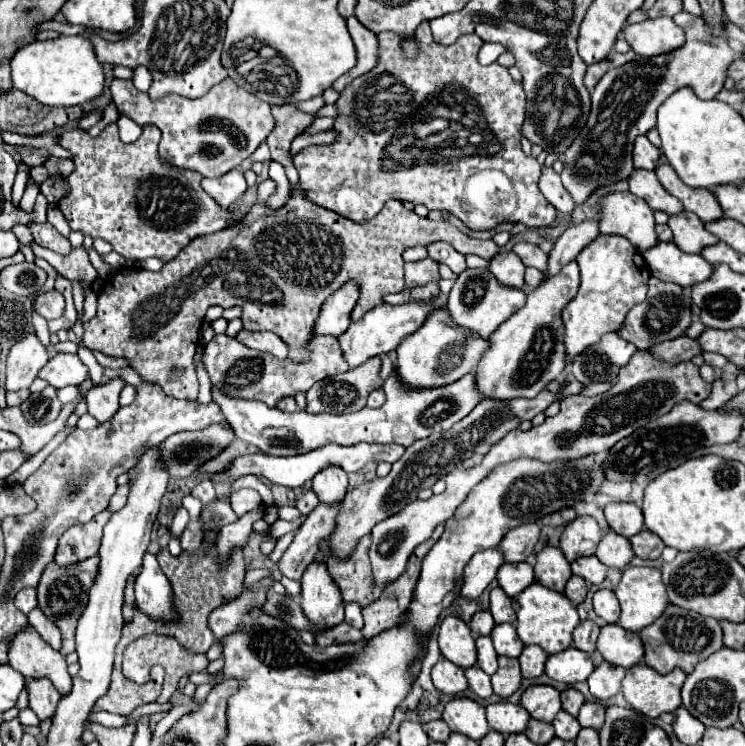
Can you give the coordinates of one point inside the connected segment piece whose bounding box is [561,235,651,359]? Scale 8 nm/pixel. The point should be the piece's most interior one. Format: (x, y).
(614, 277)

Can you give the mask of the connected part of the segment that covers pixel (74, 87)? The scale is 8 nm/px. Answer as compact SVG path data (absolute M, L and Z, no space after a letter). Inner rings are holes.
M59 35L49 41L27 43L17 49L11 59L13 89L19 89L51 107L69 107L91 101L101 95L103 81L103 67L95 57L91 41L79 35Z

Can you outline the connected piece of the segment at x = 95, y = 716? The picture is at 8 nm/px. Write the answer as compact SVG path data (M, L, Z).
M99 711L99 713L91 713L89 721L99 723L103 727L121 727L121 725L127 723L127 717L115 715L115 713L109 713L109 711Z

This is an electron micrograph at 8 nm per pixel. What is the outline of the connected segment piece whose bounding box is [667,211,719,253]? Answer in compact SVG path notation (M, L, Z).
M683 211L671 215L667 225L673 231L673 243L685 253L699 253L705 245L713 245L719 241L703 227L703 223L699 221L699 217L695 217L695 213Z

